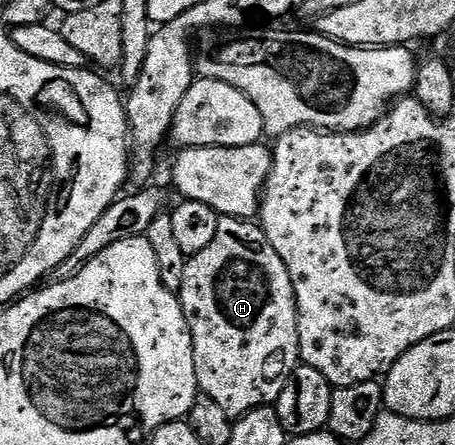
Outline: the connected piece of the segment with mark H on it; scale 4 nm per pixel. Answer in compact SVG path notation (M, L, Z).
M219 218L216 237L208 249L189 256L184 269L184 285L177 291L182 312L192 333L192 353L198 390L212 397L232 421L257 407L277 404L288 377L300 365L298 357L298 306L280 253L272 249L257 222Z

